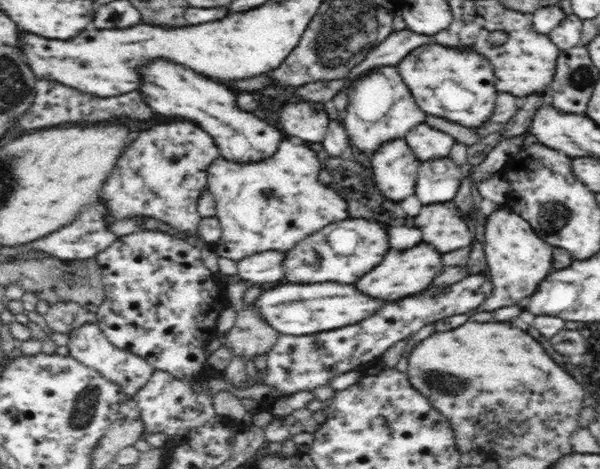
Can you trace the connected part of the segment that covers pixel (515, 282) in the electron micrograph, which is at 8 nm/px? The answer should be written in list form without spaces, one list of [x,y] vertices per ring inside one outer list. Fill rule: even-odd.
[[[500,205],[485,221],[485,243],[486,262],[490,270],[487,272],[490,281],[494,283],[494,289],[490,299],[484,301],[484,305],[462,315],[451,315],[434,322],[436,332],[450,331],[464,324],[469,317],[478,311],[494,311],[500,307],[510,307],[516,305],[520,299],[530,297],[534,289],[542,283],[542,279],[550,273],[552,269],[552,249],[547,241],[536,236],[533,228],[520,215],[513,213],[510,209]]]

